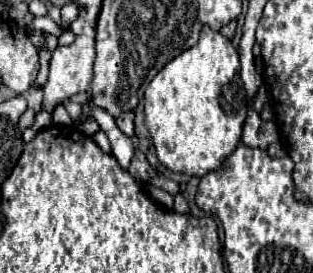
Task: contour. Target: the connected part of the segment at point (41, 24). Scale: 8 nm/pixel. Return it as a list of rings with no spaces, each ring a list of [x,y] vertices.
[[[33,17],[33,21],[23,29],[25,31],[25,35],[31,35],[31,33],[35,33],[35,31],[45,31],[45,33],[53,33],[53,35],[61,35],[61,31],[59,31],[59,27],[51,21],[51,19],[47,19],[47,17],[43,17],[43,19],[39,19],[39,17]]]

